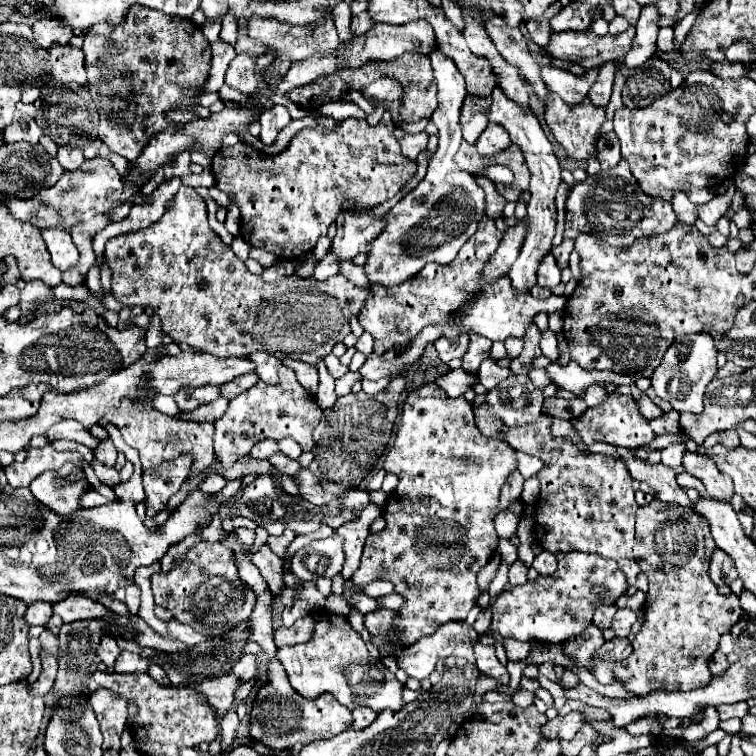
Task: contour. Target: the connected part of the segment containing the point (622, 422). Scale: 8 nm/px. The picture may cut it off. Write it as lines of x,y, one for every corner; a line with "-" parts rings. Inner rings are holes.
609,395
603,401
603,405
597,407
597,410
601,412
601,415
591,415
592,419
588,418
590,415
583,415
581,418
573,421
577,433
581,435
581,439
587,445
603,441
603,443
621,445
621,447
627,447
627,449
637,449
637,447
649,445
655,439
655,433
649,427
649,421
639,413
635,401
631,399
631,395

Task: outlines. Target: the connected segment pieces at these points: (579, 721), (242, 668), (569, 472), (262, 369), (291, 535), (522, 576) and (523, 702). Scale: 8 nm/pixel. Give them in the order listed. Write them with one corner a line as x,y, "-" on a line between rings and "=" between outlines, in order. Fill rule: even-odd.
569,713
565,717
555,717
551,721
547,721
543,727
541,727
541,735
545,739
557,739
557,741
563,741
563,739
573,739
575,733
579,731
579,727
583,725
583,715
581,713
=
245,655
239,663
237,663
237,673
245,679
255,677
257,673
257,657
255,655
=
485,403
473,409
473,413
481,435
501,439
513,449
535,455
545,463
543,471
537,473
541,491
533,513
535,539
539,545
551,553
569,553
575,549
615,559
625,573
627,583
635,585
639,565
633,559
631,549
635,543
635,513
639,505
635,501
633,479
627,467
604,453
581,451
565,437
551,437
551,429
545,429
545,415
531,425
507,427
=
253,353
247,359
257,365
255,373
257,373
259,381
269,383
269,385
277,385
277,381
279,381
277,371
279,371
279,367
283,367
281,359
277,359
275,355
269,355
269,353
=
286,529
281,537
269,537
267,545
271,547
271,551
281,557
283,561
287,559
287,547
291,545
291,541
295,539
295,533
289,529
=
515,561
509,569
509,583
515,585
523,585
527,583
527,565
523,561
=
519,689
517,693
509,695
509,699
511,699
517,707
529,707
529,705
533,703
533,699
535,699
535,693
531,693
531,691
527,691
527,689

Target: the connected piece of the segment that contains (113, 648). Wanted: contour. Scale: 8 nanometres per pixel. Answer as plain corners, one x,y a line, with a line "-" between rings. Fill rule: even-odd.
105,637
105,641
101,641
97,653
99,653
99,657
101,657
101,661
103,661
105,665
113,667
117,655
121,653
121,649
119,649
119,645
117,645
117,641
115,641
113,637

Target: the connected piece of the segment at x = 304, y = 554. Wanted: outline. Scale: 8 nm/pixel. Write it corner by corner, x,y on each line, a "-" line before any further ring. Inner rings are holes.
333,533
329,539
321,539
303,547
293,555
293,573
303,581
315,581
319,577
335,577
343,567
343,537

